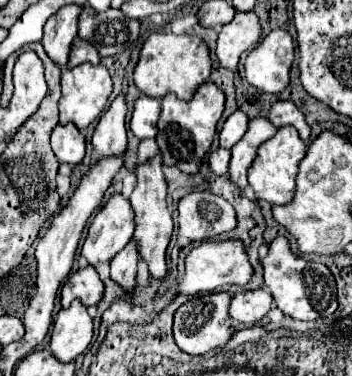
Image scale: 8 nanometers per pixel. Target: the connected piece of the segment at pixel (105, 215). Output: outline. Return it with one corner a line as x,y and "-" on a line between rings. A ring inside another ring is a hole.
114,195
102,211
92,219
88,237
82,245
82,257
90,265
108,263
126,247
134,235
134,217
130,201
122,195

